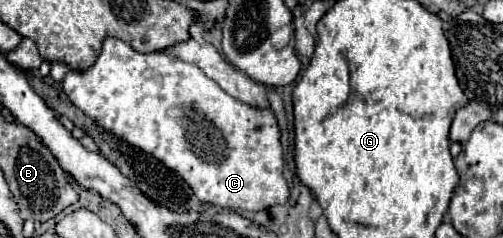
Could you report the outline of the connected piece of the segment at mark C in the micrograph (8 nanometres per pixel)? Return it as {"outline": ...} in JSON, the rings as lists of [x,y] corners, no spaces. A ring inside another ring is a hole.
{"outline":[[[106,38],[104,44],[102,44],[102,52],[98,56],[98,60],[86,70],[86,72],[76,72],[76,70],[70,70],[62,82],[62,90],[64,94],[70,98],[70,102],[80,108],[86,116],[94,118],[104,130],[120,136],[122,140],[126,140],[128,144],[144,150],[146,154],[152,154],[154,158],[158,158],[162,164],[166,164],[170,170],[178,172],[186,184],[192,188],[194,196],[200,200],[200,202],[206,202],[206,204],[214,204],[214,206],[220,206],[220,208],[226,208],[226,210],[250,210],[250,212],[256,212],[256,210],[264,210],[264,208],[270,208],[274,204],[284,204],[288,200],[288,186],[286,186],[286,180],[282,176],[282,166],[284,166],[284,160],[282,160],[282,146],[280,146],[280,130],[278,130],[278,124],[276,124],[276,118],[272,114],[270,108],[264,108],[264,110],[258,110],[258,108],[252,108],[248,104],[242,104],[238,100],[234,100],[232,96],[228,96],[214,80],[210,80],[196,64],[191,64],[180,60],[180,58],[174,58],[174,54],[166,54],[166,52],[152,52],[152,54],[138,54],[136,50],[132,50],[126,42],[118,40],[118,38]]]}

